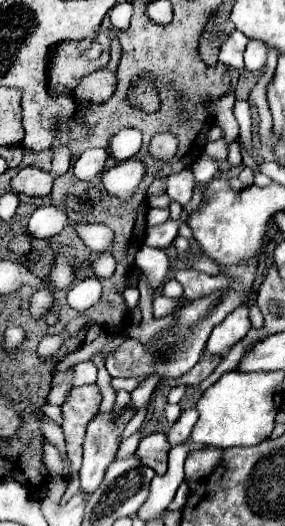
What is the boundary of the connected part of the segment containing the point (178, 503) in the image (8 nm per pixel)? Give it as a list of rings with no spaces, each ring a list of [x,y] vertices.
[[[182,484],[176,492],[176,496],[174,496],[174,500],[172,500],[172,504],[170,504],[170,508],[168,510],[181,510],[186,504],[186,498],[188,498],[188,494],[190,494],[190,490],[188,490],[188,486],[186,484]]]

